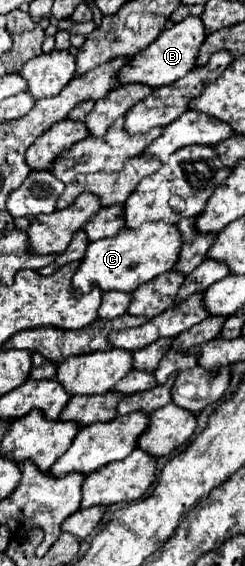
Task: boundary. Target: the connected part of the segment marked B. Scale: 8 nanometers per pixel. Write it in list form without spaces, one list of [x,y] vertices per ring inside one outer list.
[[[186,17],[184,21],[172,25],[170,29],[166,29],[164,33],[160,33],[160,37],[148,45],[146,49],[142,49],[140,53],[132,55],[116,73],[116,79],[120,85],[128,85],[128,83],[142,83],[148,85],[152,89],[162,87],[162,85],[170,85],[176,79],[184,77],[190,69],[194,69],[196,65],[196,57],[198,57],[198,49],[206,39],[206,31],[202,25],[200,17]]]

